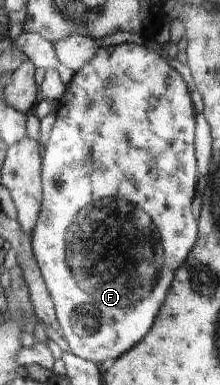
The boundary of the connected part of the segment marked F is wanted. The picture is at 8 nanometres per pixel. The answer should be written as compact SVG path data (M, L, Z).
M122 43L103 46L94 53L91 61L75 72L71 82L66 86L65 93L57 101L59 105L56 109L56 121L44 152L43 187L47 187L47 199L43 199L43 215L38 215L39 227L35 227L35 231L30 233L30 240L35 259L55 305L58 324L61 325L62 335L71 348L71 354L94 361L97 365L105 363L107 359L117 359L147 335L159 309L163 307L175 271L181 267L183 261L187 261L189 251L198 241L197 221L191 215L191 203L197 183L193 151L195 109L183 78L165 58L147 44Z

